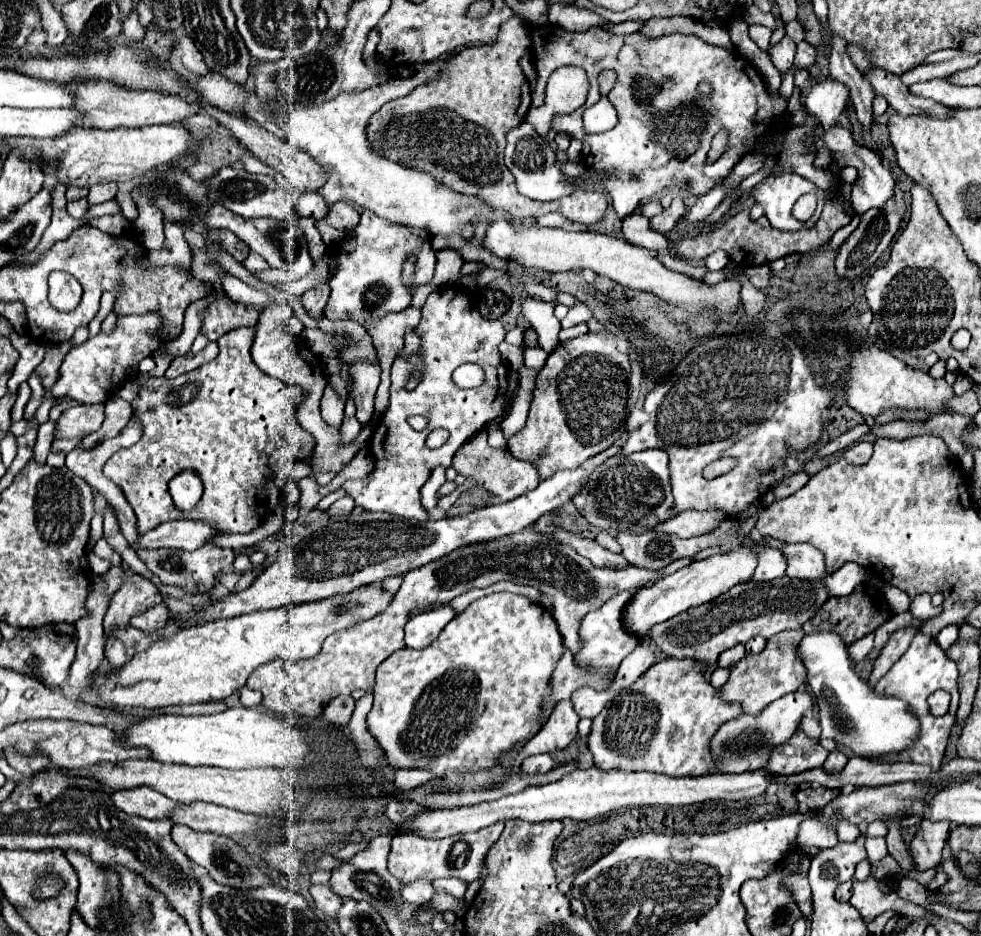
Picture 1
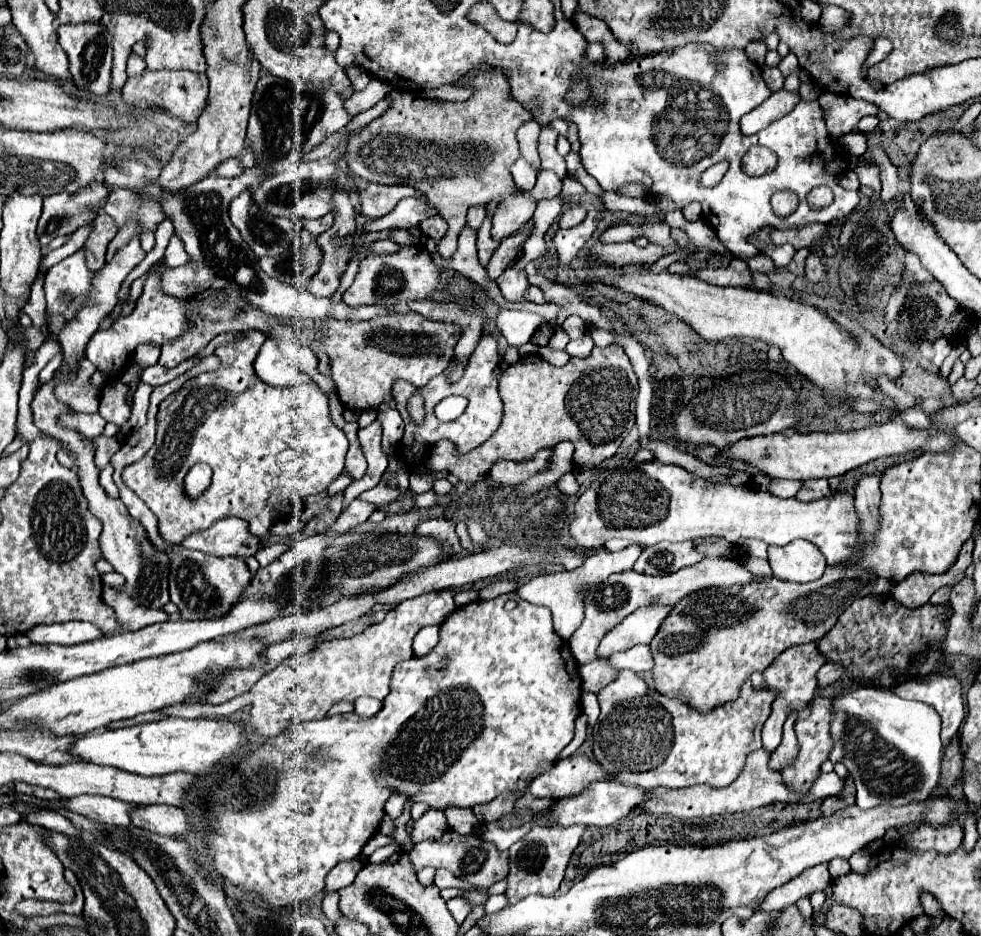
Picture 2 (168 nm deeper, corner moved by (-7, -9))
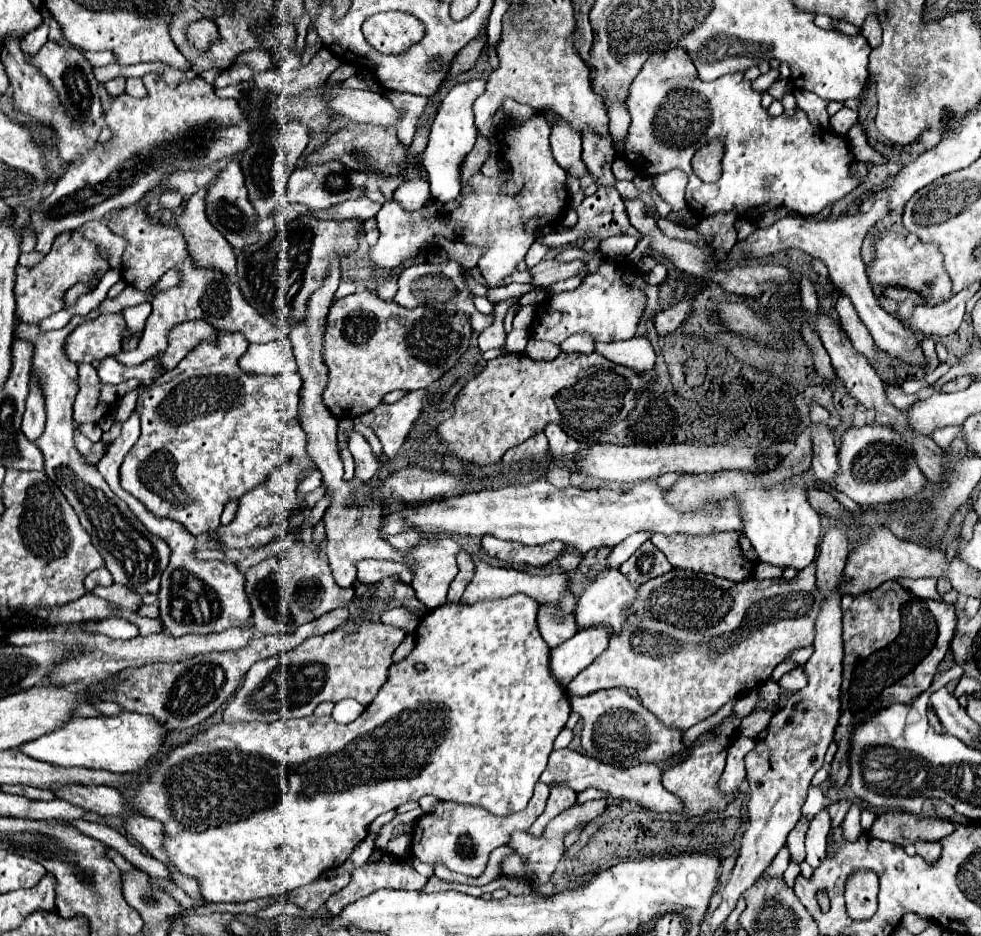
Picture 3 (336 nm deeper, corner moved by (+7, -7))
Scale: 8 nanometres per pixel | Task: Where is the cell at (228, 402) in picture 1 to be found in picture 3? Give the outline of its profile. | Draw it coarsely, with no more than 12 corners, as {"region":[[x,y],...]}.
{"region":[[217,331],[139,393],[121,487],[191,535],[285,461],[299,373]]}

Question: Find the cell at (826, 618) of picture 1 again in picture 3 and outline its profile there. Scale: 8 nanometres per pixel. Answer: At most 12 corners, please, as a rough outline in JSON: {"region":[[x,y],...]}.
{"region":[[897,581],[841,599],[843,687],[829,781],[849,729],[935,679],[955,605]]}

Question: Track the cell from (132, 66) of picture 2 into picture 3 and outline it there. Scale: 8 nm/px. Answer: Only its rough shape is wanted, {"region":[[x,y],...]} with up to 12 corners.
{"region":[[128,78],[125,92],[143,98],[147,90],[140,78]]}

